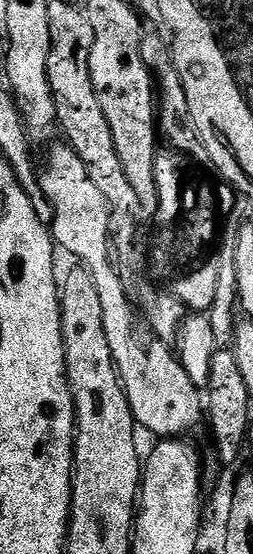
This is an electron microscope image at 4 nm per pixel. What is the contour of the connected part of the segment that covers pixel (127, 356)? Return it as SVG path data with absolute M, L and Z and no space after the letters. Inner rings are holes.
M61 143L49 153L45 161L46 169L39 177L39 189L49 201L53 201L53 221L51 220L51 232L54 242L61 245L73 257L78 257L80 264L91 275L93 285L99 295L99 304L103 311L103 332L107 334L107 347L111 347L113 362L117 365L117 375L121 379L121 385L129 400L129 406L133 412L134 422L141 425L149 433L154 433L157 439L181 439L189 433L197 424L203 421L203 397L191 383L187 371L183 371L180 361L177 360L174 350L168 344L160 340L151 331L149 326L143 323L138 310L128 301L126 292L120 283L119 275L111 260L111 240L108 233L109 205L101 191L91 183L87 175L87 168L83 165L79 155L68 144Z

